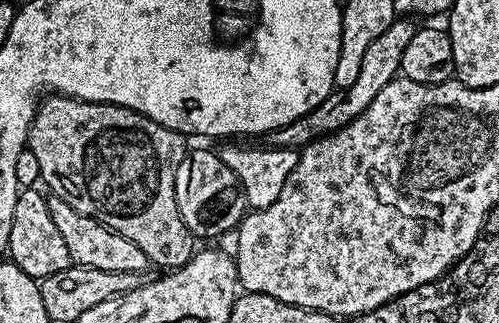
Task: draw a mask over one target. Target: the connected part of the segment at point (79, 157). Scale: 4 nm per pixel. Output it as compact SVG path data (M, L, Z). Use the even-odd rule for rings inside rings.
M47 95L38 102L37 108L34 110L31 119L31 129L27 133L26 148L33 151L33 156L37 158L37 163L41 167L41 181L45 186L51 188L50 192L56 197L65 199L65 203L69 203L69 207L73 207L73 211L77 211L86 217L92 217L101 222L105 227L109 227L113 231L117 231L121 235L125 235L125 239L129 239L129 243L137 243L137 247L141 247L141 251L145 251L148 262L152 266L164 265L164 270L179 269L188 259L195 256L197 252L196 238L191 236L189 227L185 227L185 223L181 219L181 215L177 211L177 199L175 198L175 180L177 179L177 167L181 167L184 157L189 152L189 145L186 145L184 134L173 131L169 127L157 124L153 119L149 119L143 113L138 113L132 109L126 109L120 105L110 105L109 103L101 103L100 101L82 101L76 97L65 97L62 95Z

